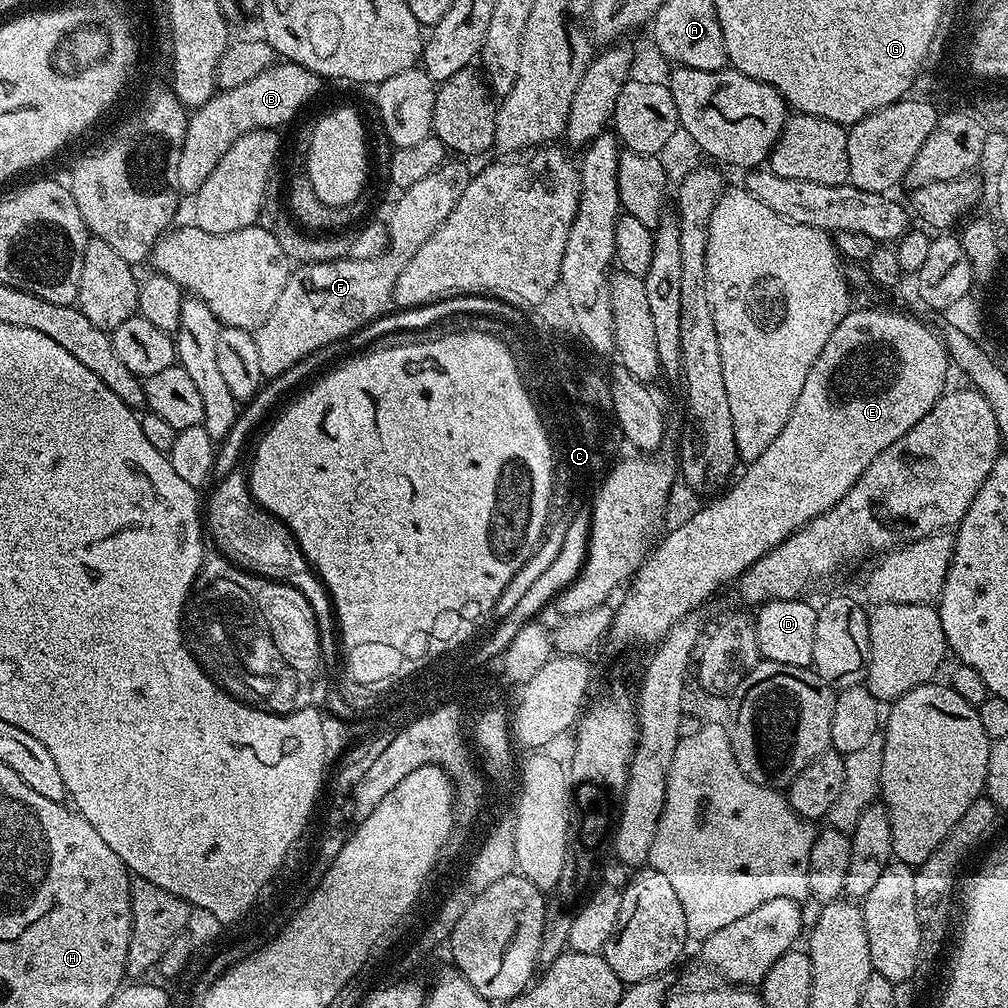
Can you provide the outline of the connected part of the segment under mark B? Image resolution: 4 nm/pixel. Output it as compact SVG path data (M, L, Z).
M277 62L262 74L258 74L258 78L250 78L250 82L245 82L243 86L217 91L215 96L189 115L186 142L182 142L182 155L178 157L176 187L184 194L196 193L202 186L202 182L210 178L210 170L218 166L222 154L230 150L234 141L259 128L283 129L283 124L290 123L299 114L303 104L308 104L315 98L320 84L322 84L321 77L314 75L310 70L291 62Z

